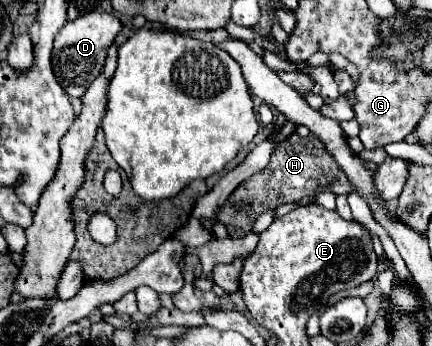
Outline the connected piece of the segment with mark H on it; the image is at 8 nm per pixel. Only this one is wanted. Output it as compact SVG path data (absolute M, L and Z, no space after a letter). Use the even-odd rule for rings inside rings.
M290 135L272 153L272 159L264 171L252 175L230 193L230 197L220 207L214 221L224 223L228 229L228 235L232 239L238 239L250 233L252 223L256 221L258 215L272 211L284 203L300 201L302 197L314 197L316 193L322 193L322 191L332 191L334 195L348 195L352 187L344 171L340 171L338 163L332 159L332 155L324 149L324 145L314 135L308 135L308 137Z

